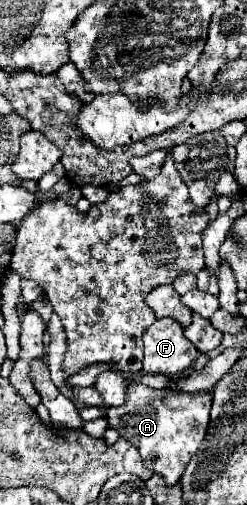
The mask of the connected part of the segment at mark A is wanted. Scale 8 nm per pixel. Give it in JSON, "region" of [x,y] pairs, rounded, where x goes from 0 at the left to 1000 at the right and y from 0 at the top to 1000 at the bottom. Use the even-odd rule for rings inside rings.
{"region":[[[518,762],[510,798],[494,806],[437,806],[429,834],[445,850],[470,850],[486,865],[518,869],[575,901],[583,925],[664,945],[672,960],[721,956],[769,901],[802,893],[826,873],[842,826],[858,806],[858,778],[729,778],[696,770],[607,770],[591,762]]]}

